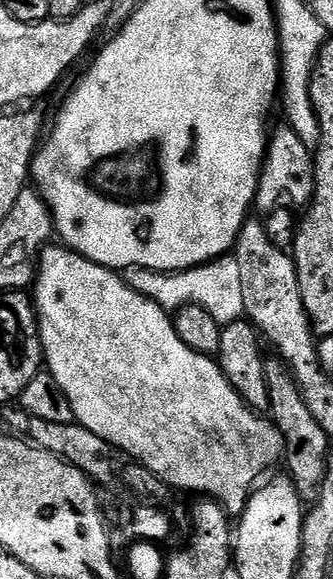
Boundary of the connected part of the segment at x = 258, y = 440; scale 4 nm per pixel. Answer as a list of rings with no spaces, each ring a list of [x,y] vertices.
[[[50,244],[46,246],[45,251],[41,254],[39,265],[36,272],[35,289],[37,288],[37,298],[35,294],[35,309],[37,311],[37,325],[41,327],[41,346],[43,349],[43,362],[47,367],[48,373],[55,376],[55,380],[59,380],[59,388],[63,388],[63,392],[67,392],[67,400],[71,400],[71,408],[73,409],[73,416],[77,425],[87,428],[91,432],[95,432],[95,436],[104,438],[106,442],[109,443],[110,447],[114,451],[122,450],[124,457],[126,459],[132,460],[134,462],[141,462],[146,468],[150,469],[151,472],[155,474],[166,483],[166,485],[172,488],[174,491],[177,490],[190,490],[193,494],[201,494],[197,496],[204,496],[206,499],[218,502],[222,508],[227,511],[230,516],[240,516],[245,510],[245,504],[249,501],[249,495],[251,493],[251,488],[258,485],[257,477],[260,476],[264,470],[269,470],[272,468],[276,462],[280,463],[285,456],[285,441],[283,436],[279,432],[279,428],[273,423],[268,417],[262,416],[258,411],[252,410],[246,402],[244,402],[239,396],[239,392],[234,388],[232,384],[227,380],[227,376],[223,373],[220,365],[210,355],[200,354],[195,352],[191,348],[187,348],[187,344],[183,344],[183,340],[179,340],[179,336],[175,332],[173,327],[173,318],[164,310],[159,304],[155,304],[151,299],[144,298],[139,292],[135,292],[131,287],[125,283],[124,277],[116,270],[108,270],[106,266],[100,266],[95,264],[91,260],[84,258],[82,254],[78,254],[76,250],[71,250],[66,248],[61,244]]]

